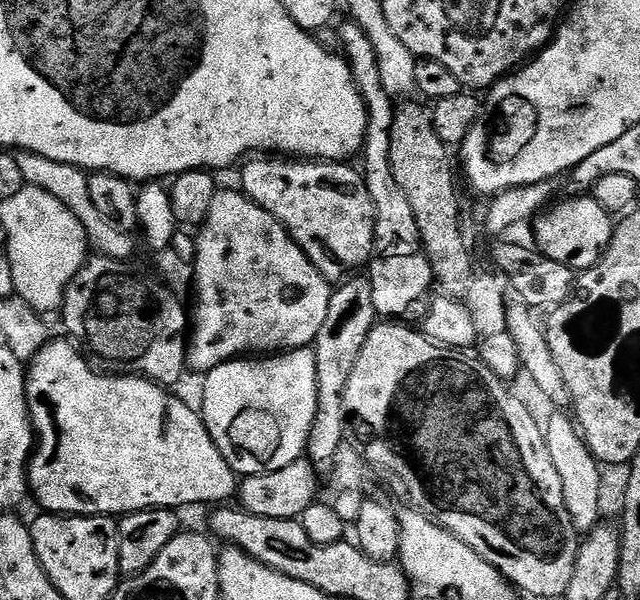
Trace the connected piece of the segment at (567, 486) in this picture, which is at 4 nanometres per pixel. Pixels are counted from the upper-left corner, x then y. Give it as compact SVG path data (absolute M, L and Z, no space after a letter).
M555 413L543 427L543 436L549 449L549 457L553 457L553 465L557 469L557 477L561 477L561 493L565 493L565 509L569 509L569 517L575 530L586 533L600 526L600 486L601 464L593 457L587 448L582 434L577 430L577 424L570 414Z

